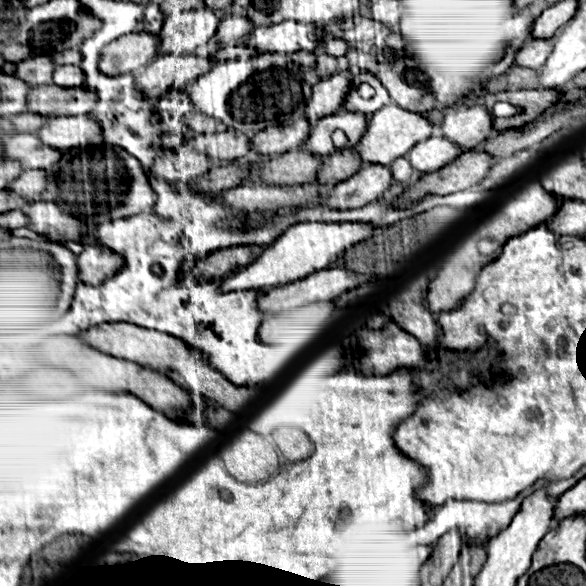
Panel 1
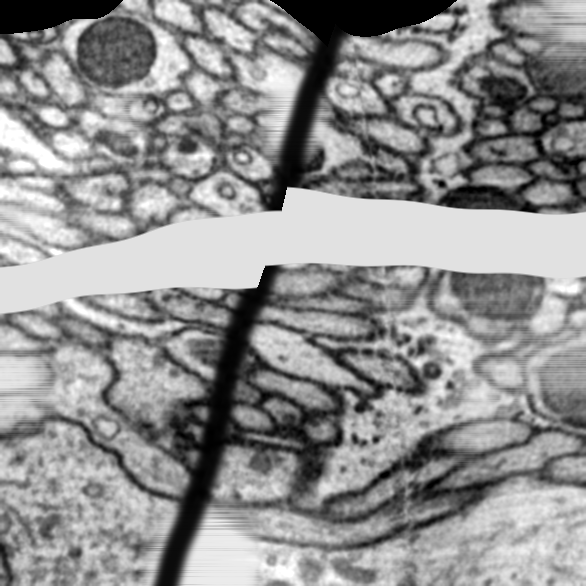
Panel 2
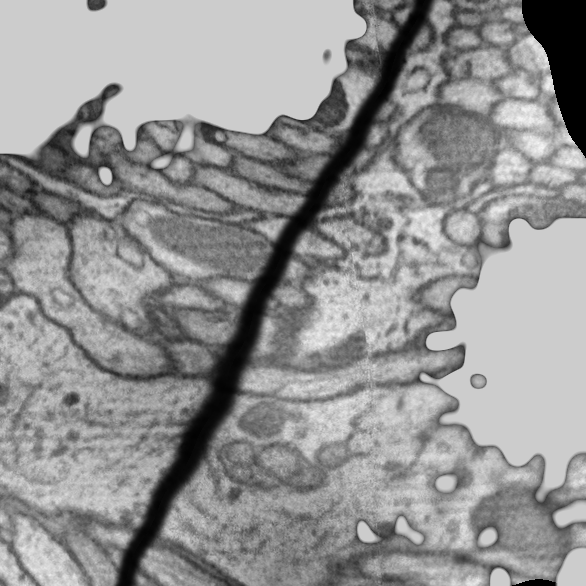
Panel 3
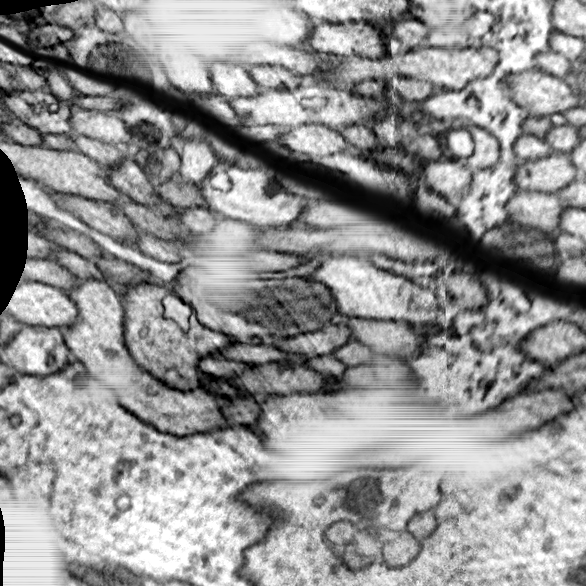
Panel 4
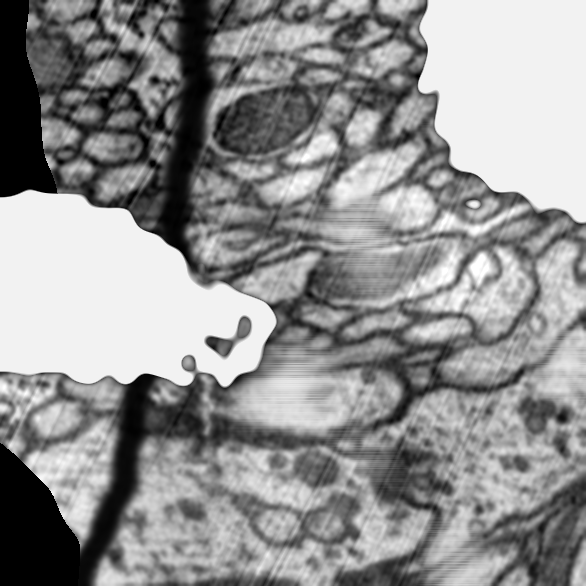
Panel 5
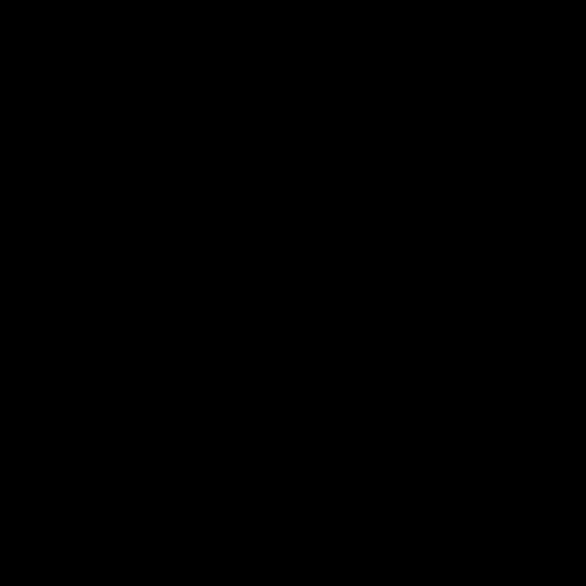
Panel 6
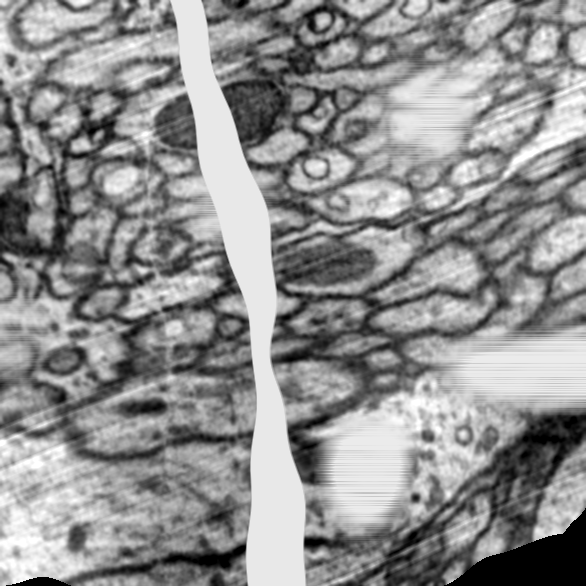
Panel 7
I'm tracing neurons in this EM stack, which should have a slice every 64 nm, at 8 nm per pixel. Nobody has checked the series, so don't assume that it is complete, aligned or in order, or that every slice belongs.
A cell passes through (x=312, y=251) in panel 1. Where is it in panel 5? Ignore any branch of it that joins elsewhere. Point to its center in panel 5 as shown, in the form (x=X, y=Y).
(x=284, y=280)

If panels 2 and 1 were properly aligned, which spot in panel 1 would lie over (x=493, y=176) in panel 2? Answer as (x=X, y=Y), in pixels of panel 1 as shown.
(x=69, y=134)

